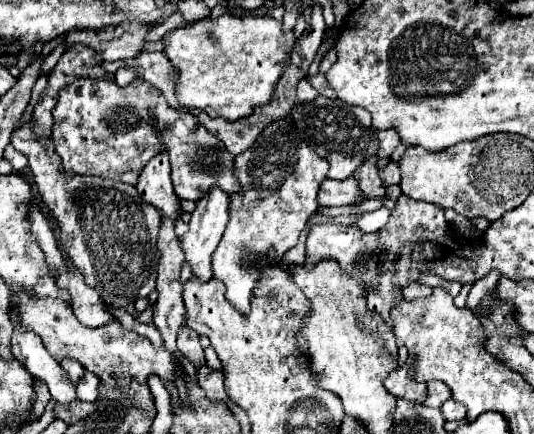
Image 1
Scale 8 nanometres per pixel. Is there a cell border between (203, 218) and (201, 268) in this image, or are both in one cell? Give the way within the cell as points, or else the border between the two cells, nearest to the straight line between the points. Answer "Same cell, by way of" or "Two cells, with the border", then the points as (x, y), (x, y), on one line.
Same cell, by way of (202, 255), (204, 264)

